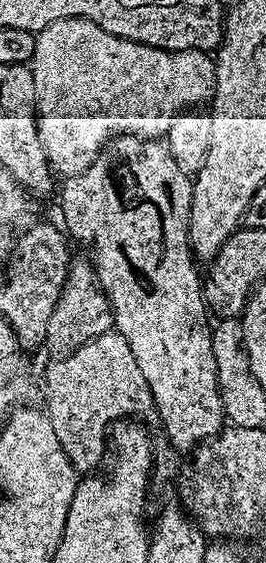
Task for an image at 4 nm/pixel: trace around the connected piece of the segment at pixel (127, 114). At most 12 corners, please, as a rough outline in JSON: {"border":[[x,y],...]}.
{"border":[[87,18],[38,31],[39,134],[81,173],[113,136],[162,139],[215,92],[201,50]]}

